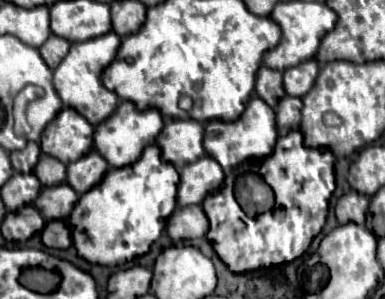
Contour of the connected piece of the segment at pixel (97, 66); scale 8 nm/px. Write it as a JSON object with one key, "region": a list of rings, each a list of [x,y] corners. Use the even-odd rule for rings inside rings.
{"region":[[[111,30],[111,34],[103,34],[99,38],[89,38],[87,42],[73,42],[69,54],[63,58],[63,62],[57,66],[53,74],[53,86],[63,100],[63,106],[71,106],[73,110],[79,110],[91,126],[97,126],[103,122],[103,118],[111,116],[111,110],[119,104],[119,96],[111,90],[107,90],[101,82],[101,72],[115,60],[117,48],[121,44],[119,34]]]}

